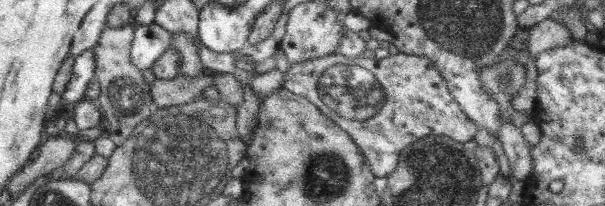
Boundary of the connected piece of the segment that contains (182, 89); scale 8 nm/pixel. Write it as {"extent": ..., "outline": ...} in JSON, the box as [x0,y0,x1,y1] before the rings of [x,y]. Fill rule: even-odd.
{"extent":[150,71,213,108],"outline":[[[204,71],[196,78],[190,78],[184,74],[178,74],[175,78],[165,80],[157,78],[150,87],[152,101],[158,108],[179,106],[195,101],[200,97],[207,86],[213,85],[212,72]]]}

